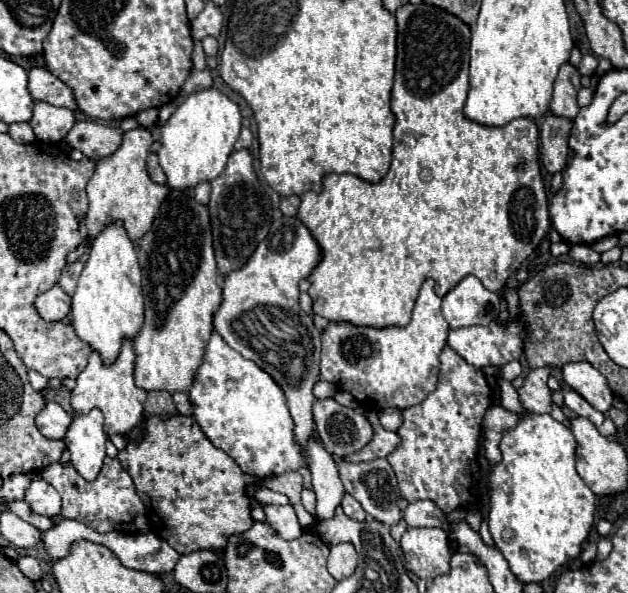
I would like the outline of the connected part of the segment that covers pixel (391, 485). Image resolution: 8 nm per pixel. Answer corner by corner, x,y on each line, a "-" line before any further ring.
336,459
336,467
338,467
346,493
352,495
368,515
372,515
376,521
384,525
396,525
402,519
400,509
398,509
400,489
396,483
396,475
386,459
374,459
368,463
350,463
344,459

